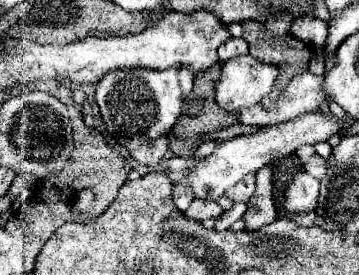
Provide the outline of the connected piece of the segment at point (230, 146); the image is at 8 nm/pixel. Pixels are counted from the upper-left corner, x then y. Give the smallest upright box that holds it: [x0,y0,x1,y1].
[181,112,343,200]

